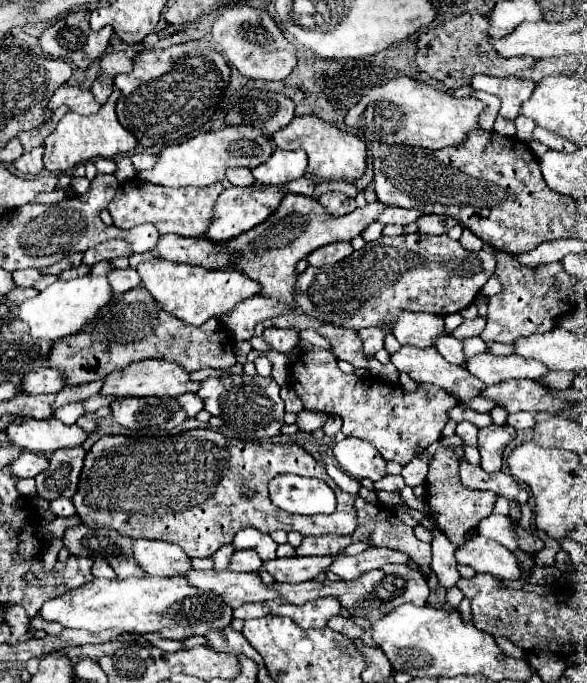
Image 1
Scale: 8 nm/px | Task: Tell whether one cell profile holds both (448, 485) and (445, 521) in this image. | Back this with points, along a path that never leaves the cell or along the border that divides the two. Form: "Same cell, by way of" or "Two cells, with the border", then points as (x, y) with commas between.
Same cell, by way of (446, 520)

